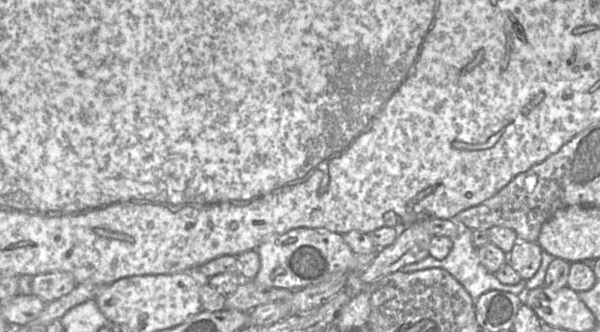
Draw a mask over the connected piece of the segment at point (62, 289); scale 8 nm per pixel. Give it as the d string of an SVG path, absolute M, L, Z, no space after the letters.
M65 271L38 274L32 278L32 294L50 303L69 294L76 284L74 277Z

